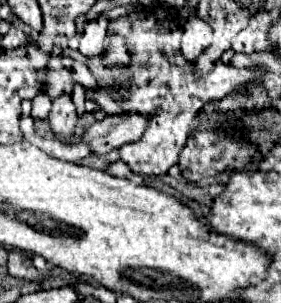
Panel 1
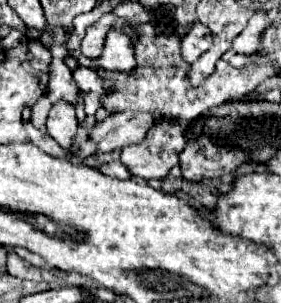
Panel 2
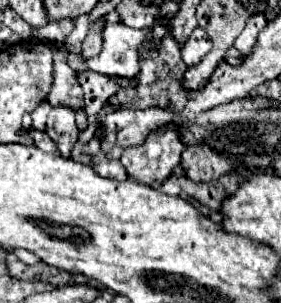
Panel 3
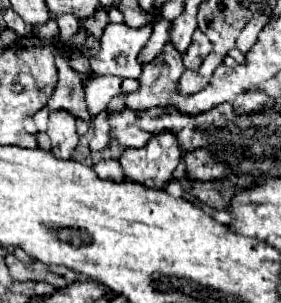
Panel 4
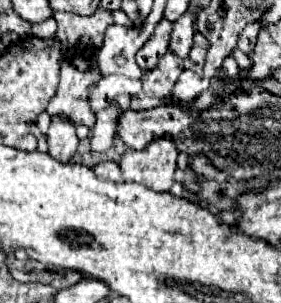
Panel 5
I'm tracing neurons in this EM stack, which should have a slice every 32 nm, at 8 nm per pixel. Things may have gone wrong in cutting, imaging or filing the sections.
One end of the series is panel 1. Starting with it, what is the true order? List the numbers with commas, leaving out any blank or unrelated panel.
1, 2, 3, 4, 5

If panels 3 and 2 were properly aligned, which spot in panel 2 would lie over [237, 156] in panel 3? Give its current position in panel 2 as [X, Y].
[237, 156]

